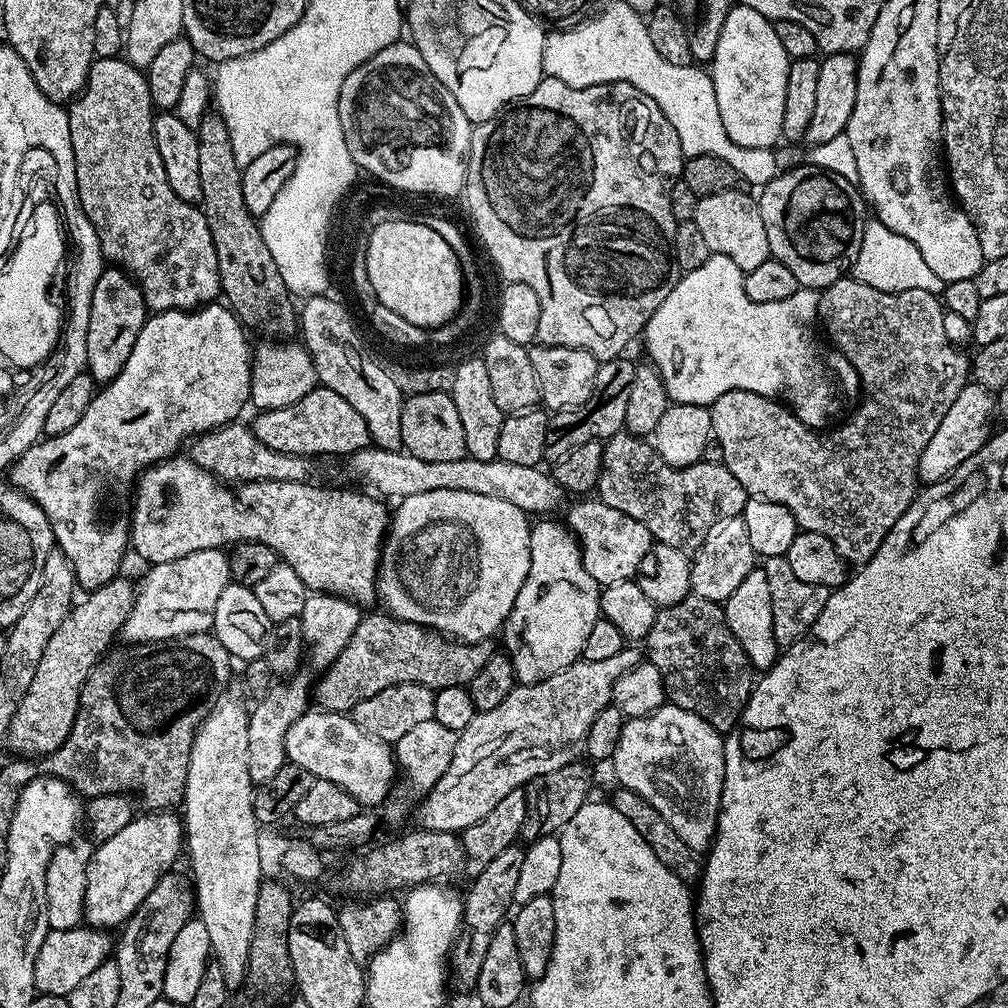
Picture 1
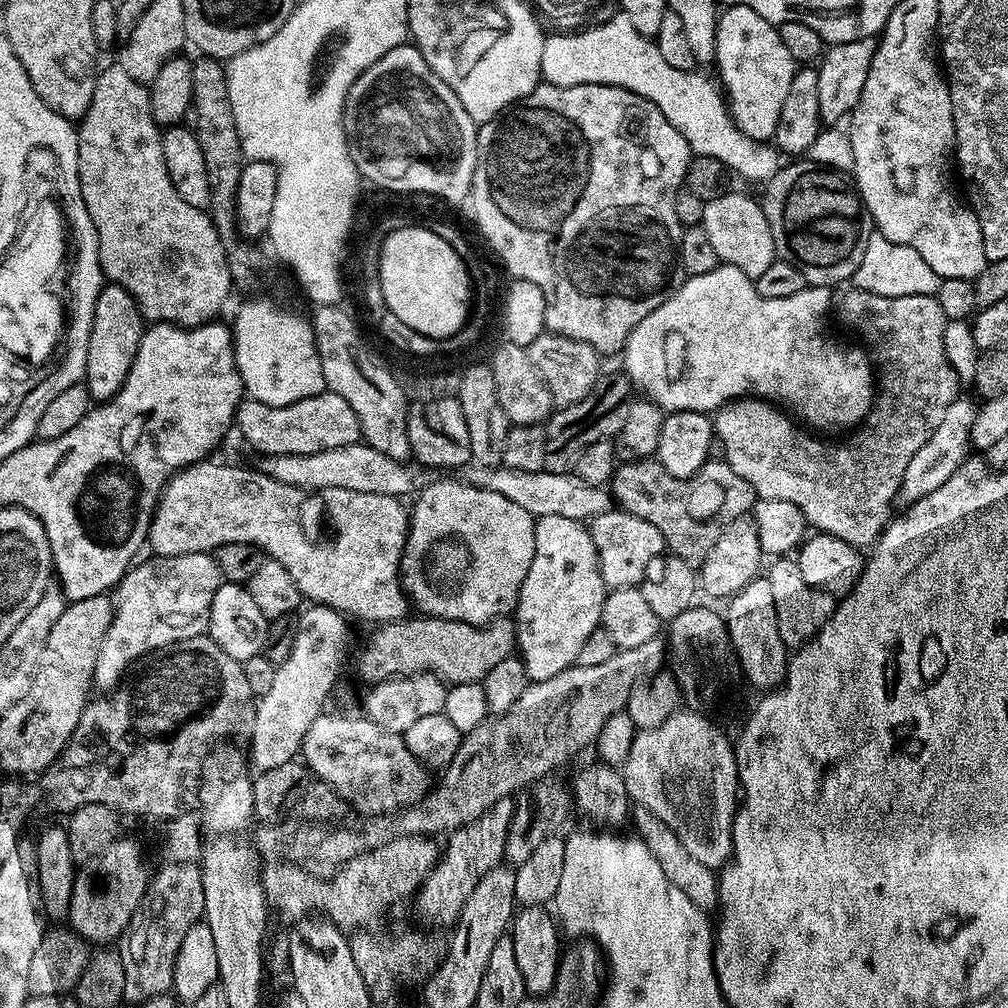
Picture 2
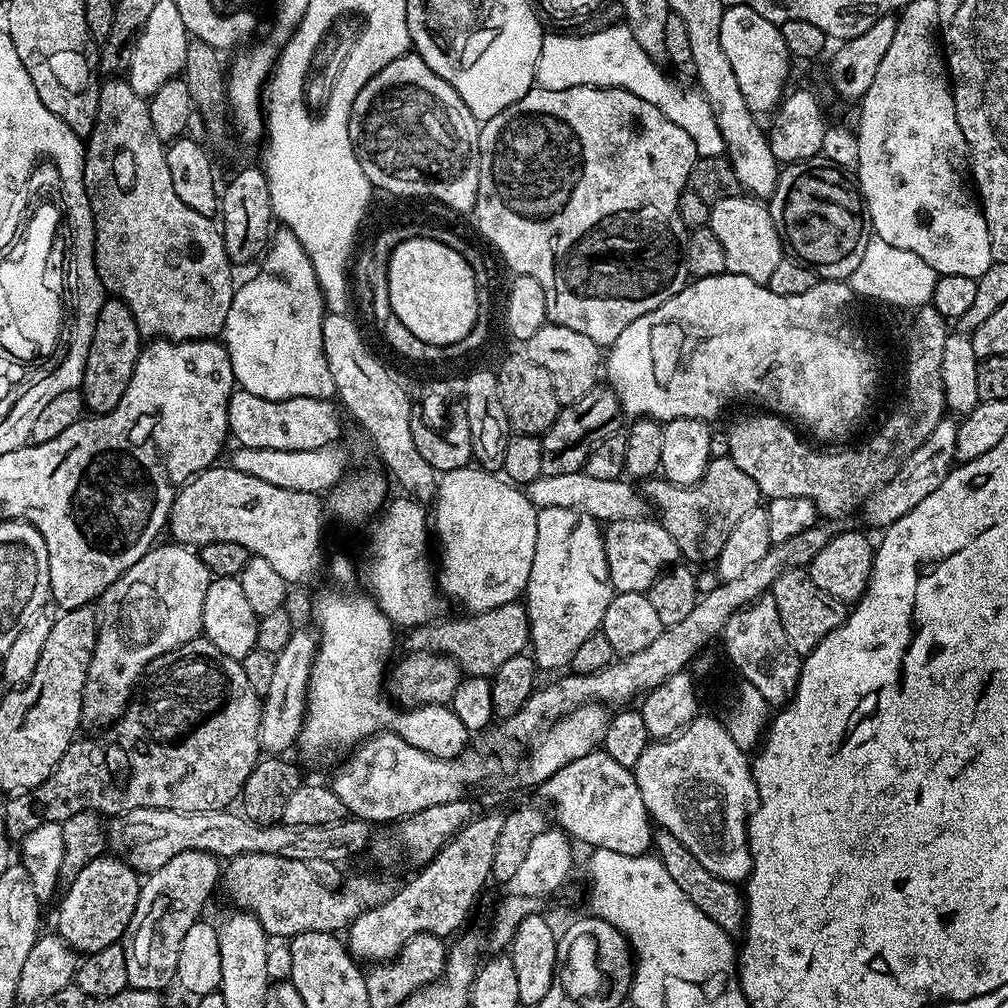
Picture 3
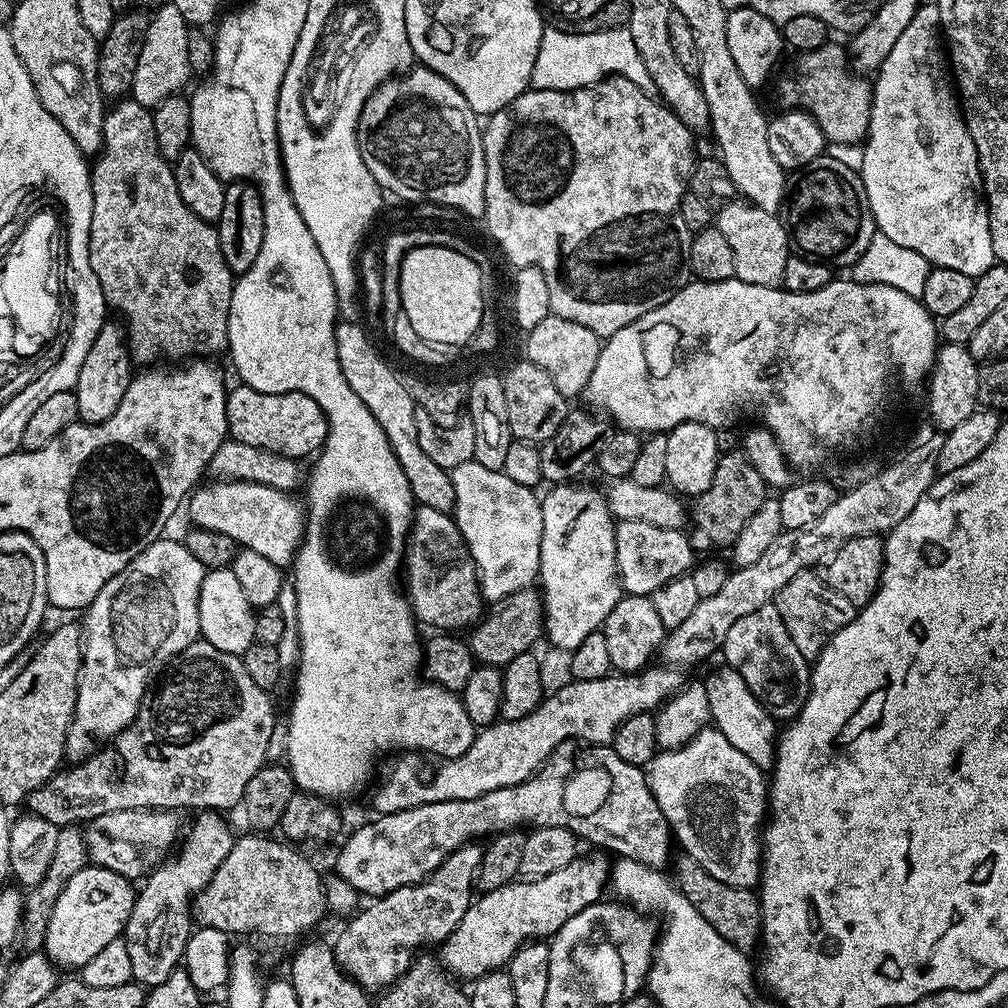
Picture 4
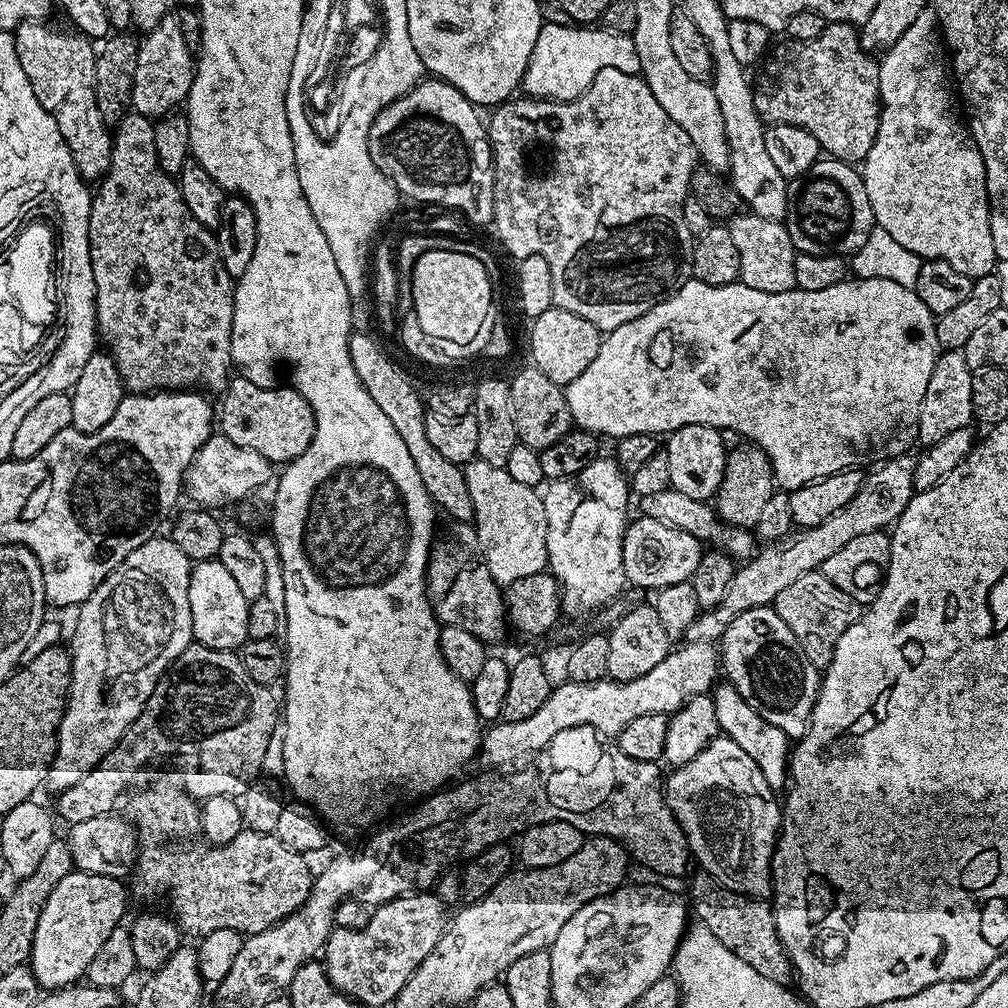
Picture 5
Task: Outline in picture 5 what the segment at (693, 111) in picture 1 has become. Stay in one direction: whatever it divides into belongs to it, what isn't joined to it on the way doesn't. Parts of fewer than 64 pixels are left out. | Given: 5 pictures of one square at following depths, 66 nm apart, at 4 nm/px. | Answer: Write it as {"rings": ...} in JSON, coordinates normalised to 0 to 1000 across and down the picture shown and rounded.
{"rings":[[[541,23],[534,34],[518,87],[525,96],[538,99],[569,99],[577,94],[597,69],[612,67],[621,73],[635,70],[633,54],[626,35],[595,26],[548,25]]]}

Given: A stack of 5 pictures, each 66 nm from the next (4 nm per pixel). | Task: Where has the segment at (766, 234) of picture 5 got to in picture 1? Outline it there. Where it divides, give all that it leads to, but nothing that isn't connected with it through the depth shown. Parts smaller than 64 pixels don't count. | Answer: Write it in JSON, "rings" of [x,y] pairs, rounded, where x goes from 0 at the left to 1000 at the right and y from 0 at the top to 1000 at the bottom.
{"rings":[[[727,186],[709,188],[702,194],[693,195],[689,219],[706,251],[724,256],[724,260],[728,260],[728,264],[739,271],[756,264],[756,260],[763,258],[766,249],[764,239],[760,237],[760,224],[756,221],[751,195],[732,189]]]}

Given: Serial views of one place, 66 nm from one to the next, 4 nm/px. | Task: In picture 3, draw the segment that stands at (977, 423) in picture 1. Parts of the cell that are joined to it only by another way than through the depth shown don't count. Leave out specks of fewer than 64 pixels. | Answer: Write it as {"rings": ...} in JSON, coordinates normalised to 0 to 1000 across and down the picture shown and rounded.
{"rings":[[[943,416],[933,417],[931,423],[927,423],[923,435],[919,435],[919,438],[915,438],[915,442],[911,442],[911,446],[907,446],[907,450],[903,450],[897,455],[891,470],[887,470],[887,474],[883,474],[883,478],[879,478],[870,488],[863,490],[861,496],[857,497],[855,509],[857,508],[858,514],[870,526],[881,524],[887,518],[891,518],[891,514],[903,510],[903,506],[907,506],[907,502],[911,502],[911,498],[915,498],[915,494],[927,490],[927,486],[931,486],[931,482],[935,482],[935,478],[949,459],[949,418]]]}

